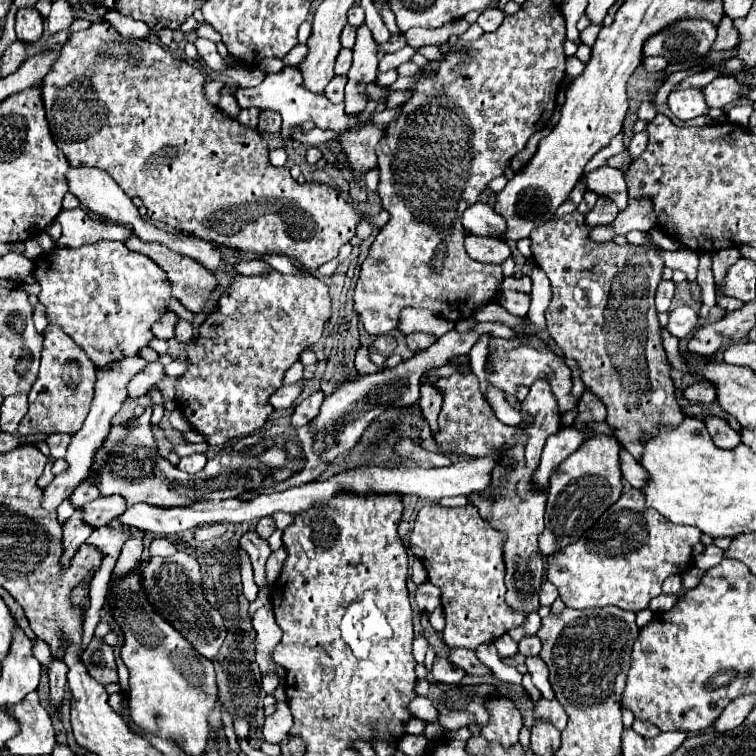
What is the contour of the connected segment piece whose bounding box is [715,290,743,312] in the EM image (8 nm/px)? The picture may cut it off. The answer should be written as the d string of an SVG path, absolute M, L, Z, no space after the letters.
M716 290L716 302L718 302L718 305L725 309L727 312L736 310L740 308L743 305L743 302L732 297L728 296L722 296L718 290Z

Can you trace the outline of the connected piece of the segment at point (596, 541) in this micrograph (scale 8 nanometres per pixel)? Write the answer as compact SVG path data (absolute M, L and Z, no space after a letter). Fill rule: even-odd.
M630 488L578 542L548 556L548 580L558 588L568 608L612 604L640 612L654 596L662 594L662 582L668 576L682 574L692 566L692 546L700 542L700 536L698 528L676 526L652 508L644 510L640 490Z

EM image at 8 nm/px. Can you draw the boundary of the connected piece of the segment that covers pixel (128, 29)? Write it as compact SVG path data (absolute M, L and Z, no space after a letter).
M110 10L108 14L104 14L102 20L112 24L124 38L148 38L150 36L150 30L148 30L148 26L144 22L138 22L134 18L122 16L116 10Z

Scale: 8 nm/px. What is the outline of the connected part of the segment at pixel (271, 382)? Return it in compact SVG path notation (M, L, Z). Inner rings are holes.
M270 270L270 272L264 272L260 276L236 276L234 280L228 282L228 288L224 290L224 294L220 296L218 300L218 308L208 314L208 318L200 324L198 328L198 336L196 340L192 340L186 348L186 358L190 362L188 370L178 378L176 382L176 400L178 400L178 408L182 410L182 414L186 416L186 420L190 422L192 430L196 430L198 434L202 434L206 438L206 442L210 446L226 446L228 442L236 440L236 438L242 438L242 436L248 436L248 434L254 434L256 430L260 430L264 426L264 422L268 420L268 416L272 414L272 404L268 402L268 398L272 396L274 390L278 390L282 386L282 380L284 380L284 372L294 364L298 362L300 354L316 344L324 332L324 326L326 322L330 320L330 314L332 314L332 300L330 300L330 294L328 294L328 286L312 276L312 274L282 274L282 272L276 272L276 270Z

